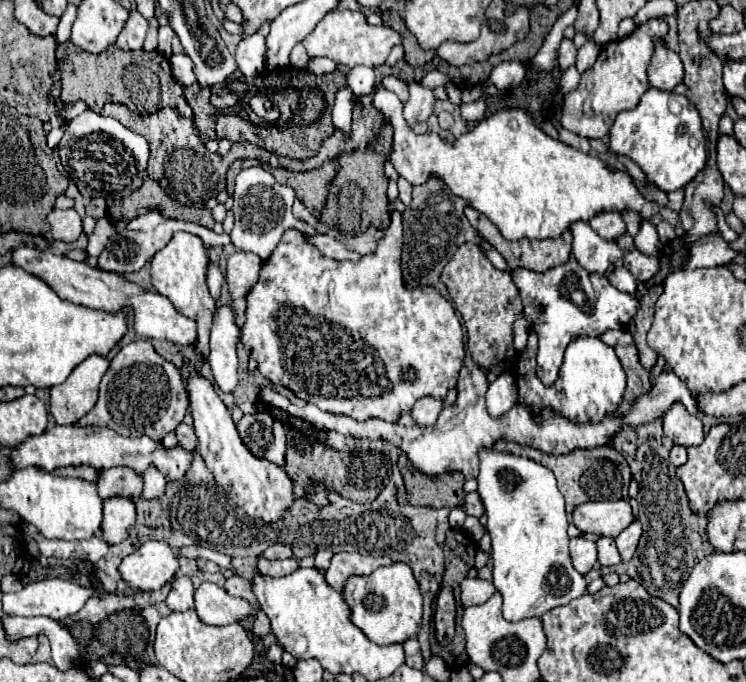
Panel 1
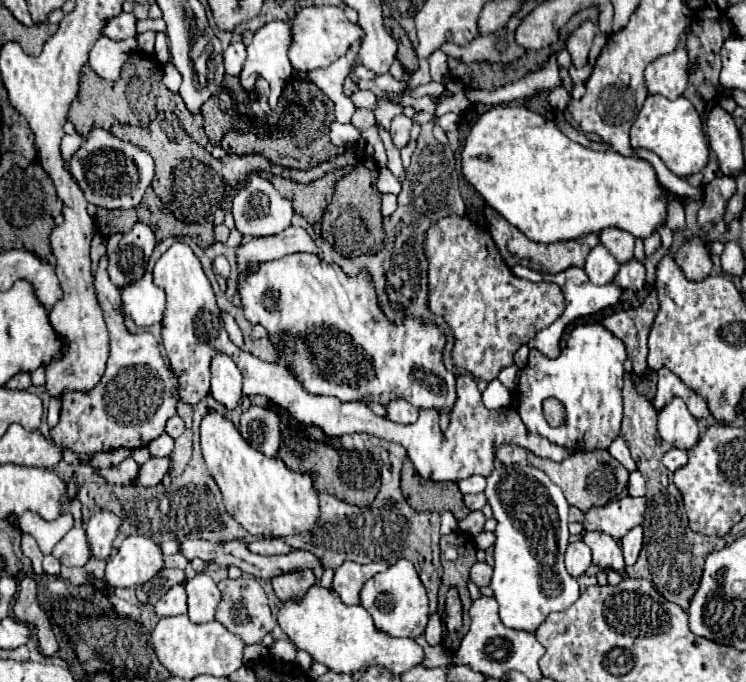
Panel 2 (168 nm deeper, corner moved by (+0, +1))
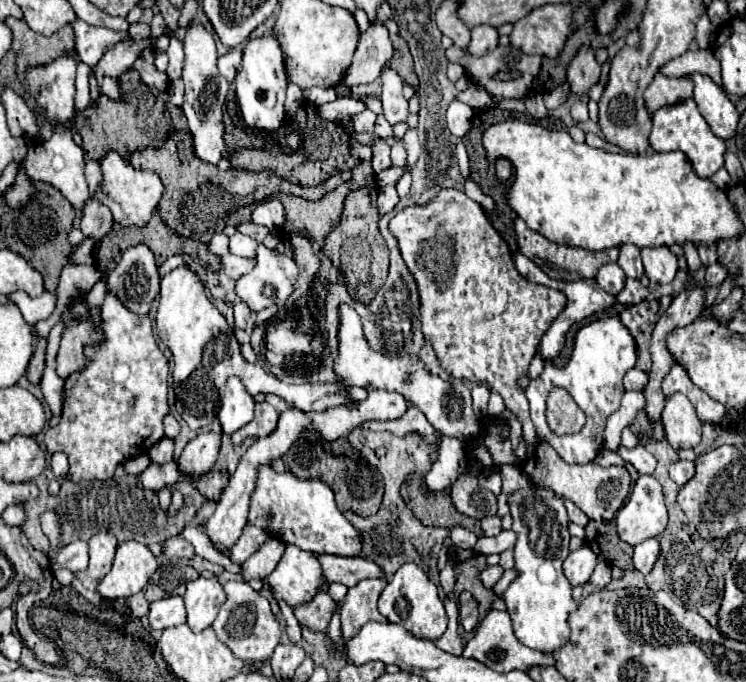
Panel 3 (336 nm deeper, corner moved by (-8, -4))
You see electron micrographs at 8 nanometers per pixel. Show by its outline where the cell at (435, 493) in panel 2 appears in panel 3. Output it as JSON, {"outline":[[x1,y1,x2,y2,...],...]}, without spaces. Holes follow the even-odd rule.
{"outline":[[410,474,400,488,400,494,402,494,406,506,414,512,414,516,424,526,442,526,442,528,462,526,466,530,476,532,476,536,484,536,480,522,476,518,468,518,468,516,456,512,456,508,452,506,452,500,450,500,450,488,434,494,426,488,426,482,420,474]]}

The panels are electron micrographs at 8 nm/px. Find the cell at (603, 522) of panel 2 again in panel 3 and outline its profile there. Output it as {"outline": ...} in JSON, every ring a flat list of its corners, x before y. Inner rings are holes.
{"outline":[[640,476,632,488,628,502,618,510,616,528,624,542,636,546,648,538,656,538,668,524,664,494,654,476]]}

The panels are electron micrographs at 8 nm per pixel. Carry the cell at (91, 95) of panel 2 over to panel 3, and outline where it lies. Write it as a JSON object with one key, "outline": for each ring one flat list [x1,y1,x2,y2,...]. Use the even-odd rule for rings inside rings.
{"outline":[[128,70,120,78,122,86,134,86,126,94,126,102,112,102,108,96,100,96,96,106,88,106,84,112,80,112,76,120,76,130,82,136,82,148,86,160,102,160,110,150,124,156,124,160,130,160,132,152,140,148,160,148,170,132,170,120,166,118,166,102,158,94,150,94,150,88,146,88,140,82,140,74,136,70]]}

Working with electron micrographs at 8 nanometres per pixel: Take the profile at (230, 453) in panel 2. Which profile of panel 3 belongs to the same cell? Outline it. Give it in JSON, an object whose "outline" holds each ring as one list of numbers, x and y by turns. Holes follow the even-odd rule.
{"outline":[[270,466,258,470,248,522,262,526,280,542,290,542,314,554,360,556,360,532,344,518,334,502,334,492,322,480,298,480,292,472,274,472]]}

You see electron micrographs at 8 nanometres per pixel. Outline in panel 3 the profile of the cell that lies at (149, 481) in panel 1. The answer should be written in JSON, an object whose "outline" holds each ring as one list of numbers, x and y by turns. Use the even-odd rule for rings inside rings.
{"outline":[[144,454,144,456,136,456,132,460,126,460,124,470,126,470,126,474,138,476,140,472,144,472,144,468,148,468,148,464,150,464,150,458]]}

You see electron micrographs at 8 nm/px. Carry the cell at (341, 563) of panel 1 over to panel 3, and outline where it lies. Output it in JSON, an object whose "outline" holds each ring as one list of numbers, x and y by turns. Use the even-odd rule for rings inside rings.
{"outline":[[362,580,354,588,348,590,342,606,340,606,340,618,342,618,342,640,350,640,360,632,360,628,366,622,388,622,376,608,380,592,384,590,386,580]]}

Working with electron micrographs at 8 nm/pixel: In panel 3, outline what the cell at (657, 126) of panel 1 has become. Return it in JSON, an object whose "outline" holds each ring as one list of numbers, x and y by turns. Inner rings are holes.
{"outline":[[692,98,660,108,658,112,652,114,652,124,654,126,652,126,652,134,650,134,650,148,656,152,672,152,672,150,684,152,700,178,712,178,724,166,726,140,718,138,710,130,710,126,698,112,696,102]]}

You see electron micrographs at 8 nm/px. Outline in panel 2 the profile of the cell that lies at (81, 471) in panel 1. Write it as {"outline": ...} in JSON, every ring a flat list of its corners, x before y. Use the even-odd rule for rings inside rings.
{"outline":[[126,457,120,465,106,467,106,469,96,469,96,473,102,475,108,483,128,485,128,483,132,483,132,479,134,479,136,473,138,473,138,463,136,463,132,457]]}

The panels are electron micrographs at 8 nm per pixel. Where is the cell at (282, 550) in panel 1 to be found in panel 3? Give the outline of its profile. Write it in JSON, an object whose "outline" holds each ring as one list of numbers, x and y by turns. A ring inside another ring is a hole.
{"outline":[[268,540,262,544,262,548,258,552,254,552,244,564,242,564,242,578,246,582,254,580,254,578,266,578,276,564,280,562,284,554,284,544,280,540]]}

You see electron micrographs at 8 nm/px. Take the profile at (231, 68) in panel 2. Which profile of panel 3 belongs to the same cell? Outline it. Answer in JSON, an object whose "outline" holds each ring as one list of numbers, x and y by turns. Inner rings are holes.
{"outline":[[234,48,234,50,230,50,226,56,218,58,218,70,220,70,220,74,222,74,228,82,232,82,232,80,236,78,236,70,238,70,240,62,242,62,242,52]]}

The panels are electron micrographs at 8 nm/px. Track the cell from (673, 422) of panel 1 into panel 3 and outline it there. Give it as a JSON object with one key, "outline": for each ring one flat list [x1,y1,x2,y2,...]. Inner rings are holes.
{"outline":[[680,392,666,398,662,410,662,426,664,426,666,440,674,450,694,448,700,442,702,424,690,400]]}

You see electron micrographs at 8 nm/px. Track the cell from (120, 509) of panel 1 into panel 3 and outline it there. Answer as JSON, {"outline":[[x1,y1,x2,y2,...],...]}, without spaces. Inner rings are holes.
{"outline":[[98,532,96,536,90,538,88,542,88,552,90,552,90,564,88,564,88,570,86,574,90,578,104,578,110,568,112,568,112,560,114,560,114,554,116,554,116,538,108,532]]}

